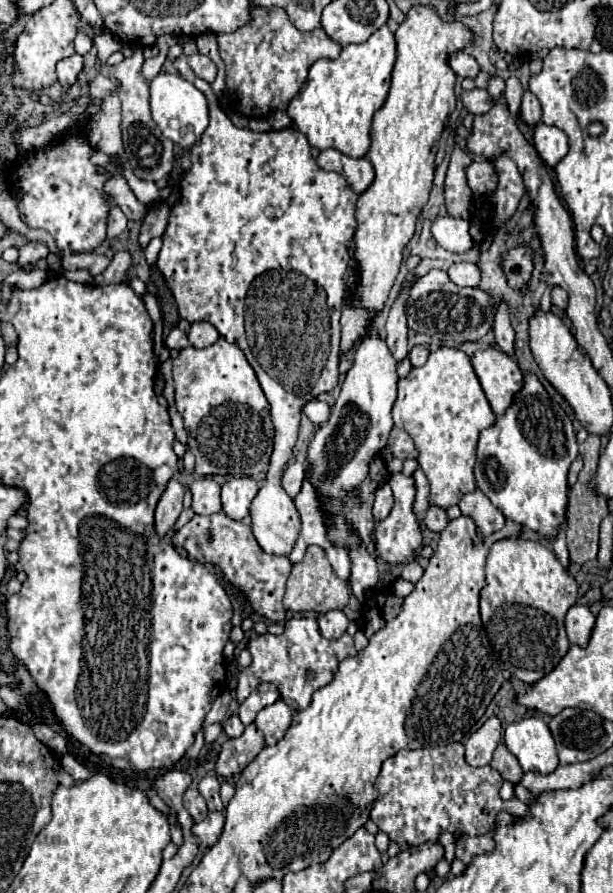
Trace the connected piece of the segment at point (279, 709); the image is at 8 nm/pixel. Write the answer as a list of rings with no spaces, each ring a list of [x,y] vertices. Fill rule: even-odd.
[[[276,701],[274,705],[270,707],[264,707],[258,715],[256,715],[256,721],[258,729],[264,733],[266,737],[266,743],[268,745],[276,745],[286,729],[290,727],[292,723],[292,709],[284,703],[284,701]]]

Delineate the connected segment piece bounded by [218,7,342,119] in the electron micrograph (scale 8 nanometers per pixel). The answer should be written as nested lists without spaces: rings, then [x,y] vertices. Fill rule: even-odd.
[[[252,7],[250,9],[250,21],[242,25],[240,29],[232,33],[220,33],[218,35],[218,51],[226,65],[226,95],[232,101],[232,105],[250,119],[262,119],[270,117],[274,111],[286,111],[292,97],[300,91],[302,83],[308,77],[308,69],[318,59],[336,59],[342,51],[342,45],[336,41],[330,41],[322,29],[314,29],[308,33],[298,31],[284,9],[280,7]]]

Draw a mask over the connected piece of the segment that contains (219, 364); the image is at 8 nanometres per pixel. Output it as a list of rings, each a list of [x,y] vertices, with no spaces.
[[[220,337],[214,345],[196,349],[188,345],[174,357],[174,405],[184,419],[188,431],[188,447],[196,455],[198,475],[246,475],[256,477],[268,469],[272,455],[274,427],[270,421],[270,405],[258,383],[258,377],[246,361],[242,349]]]

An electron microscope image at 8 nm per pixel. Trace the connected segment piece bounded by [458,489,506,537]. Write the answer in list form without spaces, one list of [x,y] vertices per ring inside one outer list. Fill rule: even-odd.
[[[474,489],[472,493],[466,493],[462,499],[460,499],[460,511],[462,515],[468,515],[474,519],[476,527],[478,527],[478,533],[484,537],[484,535],[490,535],[494,531],[500,531],[504,527],[504,513],[494,507],[490,503],[490,499],[480,491],[480,489]]]

